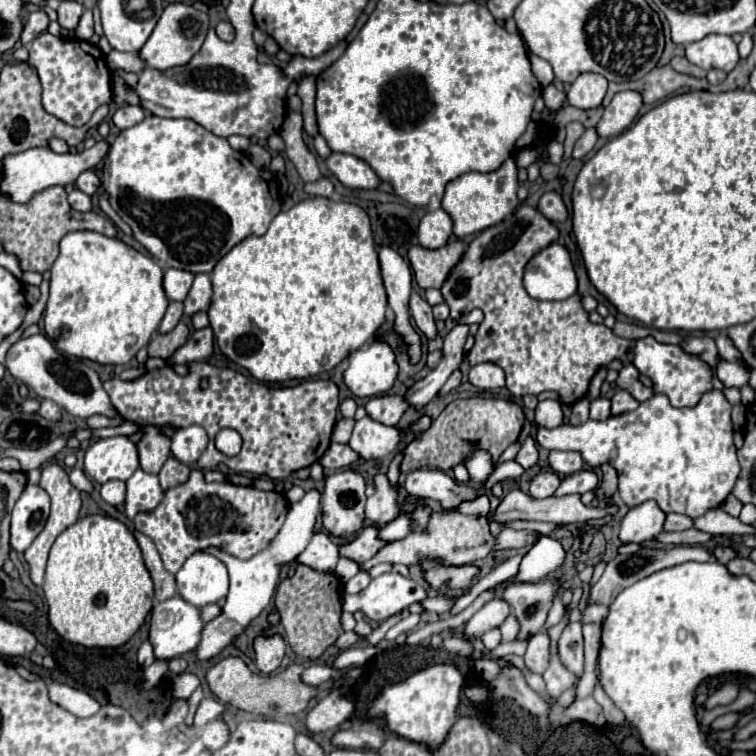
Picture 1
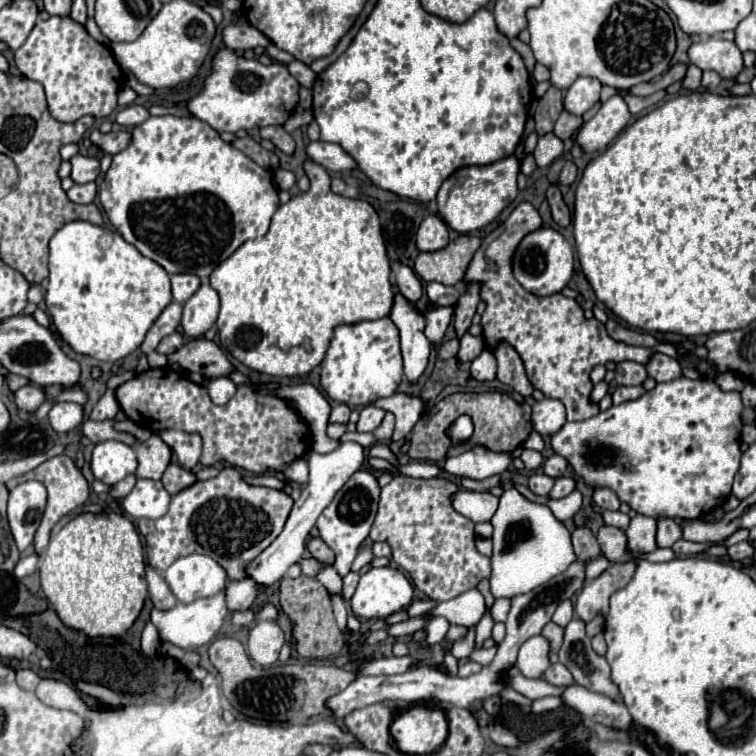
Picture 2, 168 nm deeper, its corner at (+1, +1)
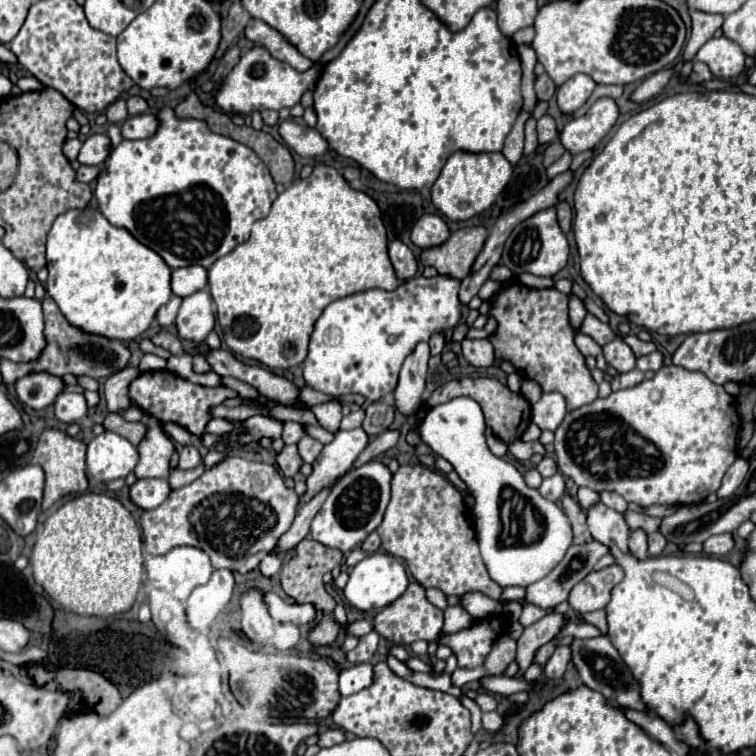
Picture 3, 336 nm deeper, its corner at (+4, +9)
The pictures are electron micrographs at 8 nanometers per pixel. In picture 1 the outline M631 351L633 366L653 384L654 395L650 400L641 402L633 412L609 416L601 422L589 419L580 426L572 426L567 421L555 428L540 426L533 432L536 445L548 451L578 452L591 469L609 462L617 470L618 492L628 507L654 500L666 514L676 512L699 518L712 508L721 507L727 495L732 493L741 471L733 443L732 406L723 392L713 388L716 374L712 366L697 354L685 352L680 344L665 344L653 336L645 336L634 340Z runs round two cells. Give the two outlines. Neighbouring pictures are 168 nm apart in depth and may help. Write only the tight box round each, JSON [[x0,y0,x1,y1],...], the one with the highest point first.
[[632,336,714,408],[533,389,741,519]]

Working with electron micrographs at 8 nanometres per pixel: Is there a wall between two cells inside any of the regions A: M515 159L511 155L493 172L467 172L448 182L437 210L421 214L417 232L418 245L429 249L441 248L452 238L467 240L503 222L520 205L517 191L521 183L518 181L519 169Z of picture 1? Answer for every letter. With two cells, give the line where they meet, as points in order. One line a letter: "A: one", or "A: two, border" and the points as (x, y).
A: two, border (438, 206), (450, 218), (452, 224), (451, 234), (453, 237)

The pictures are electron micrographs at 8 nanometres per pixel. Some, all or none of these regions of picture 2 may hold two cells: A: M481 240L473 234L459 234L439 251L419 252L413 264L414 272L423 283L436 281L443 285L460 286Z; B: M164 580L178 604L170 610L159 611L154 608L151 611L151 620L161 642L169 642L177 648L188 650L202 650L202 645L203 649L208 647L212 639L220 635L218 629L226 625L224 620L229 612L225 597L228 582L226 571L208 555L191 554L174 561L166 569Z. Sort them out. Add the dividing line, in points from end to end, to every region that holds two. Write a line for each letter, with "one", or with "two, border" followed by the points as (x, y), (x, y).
A: one
B: two, border (224, 590), (220, 590), (210, 596), (201, 596), (190, 602), (180, 602), (178, 604)

